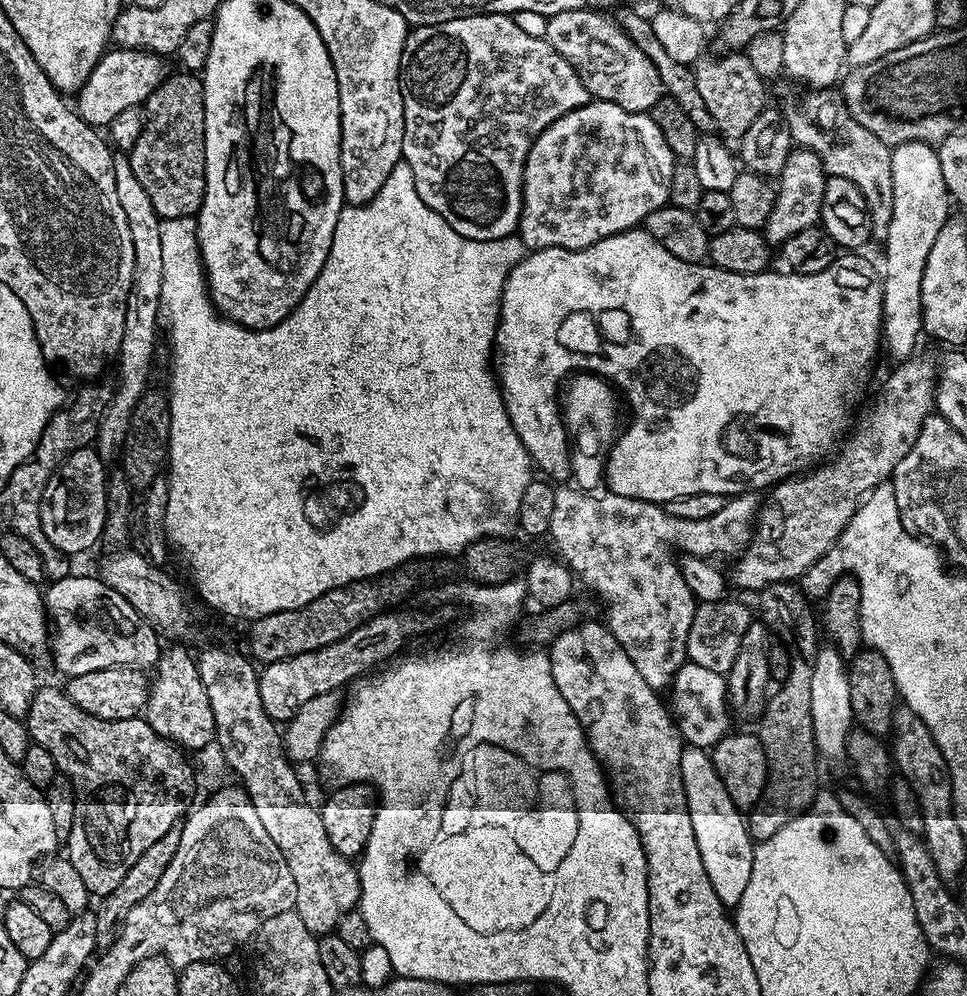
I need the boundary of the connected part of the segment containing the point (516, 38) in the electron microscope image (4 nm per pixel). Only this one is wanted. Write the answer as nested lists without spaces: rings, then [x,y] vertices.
[[[485,12],[483,16],[463,16],[454,18],[450,22],[431,24],[430,26],[416,26],[409,31],[404,49],[402,50],[402,62],[400,63],[400,89],[402,90],[402,110],[404,111],[404,137],[402,138],[403,163],[410,166],[414,174],[414,186],[439,216],[448,223],[458,234],[475,240],[497,240],[503,236],[513,235],[520,226],[520,199],[522,198],[522,186],[524,185],[524,163],[528,157],[532,143],[536,136],[542,134],[558,118],[570,114],[570,110],[581,108],[588,103],[590,97],[582,78],[548,44],[547,40],[539,36],[525,34],[516,24],[511,15],[498,12]]]

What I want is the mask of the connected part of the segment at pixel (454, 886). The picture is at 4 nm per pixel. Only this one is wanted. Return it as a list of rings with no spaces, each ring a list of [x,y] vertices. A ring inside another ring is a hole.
[[[490,828],[477,829],[472,832],[464,833],[463,836],[456,836],[456,839],[449,839],[448,841],[443,842],[434,842],[430,850],[430,853],[431,852],[430,864],[428,868],[426,867],[426,875],[428,879],[434,888],[438,890],[438,894],[441,894],[442,898],[444,898],[446,902],[450,903],[451,909],[454,910],[456,915],[458,915],[458,918],[461,918],[462,922],[466,922],[466,926],[470,926],[472,930],[476,930],[479,933],[520,931],[524,928],[529,928],[529,926],[531,926],[549,906],[550,898],[552,897],[551,875],[540,871],[538,866],[534,866],[534,862],[532,862],[530,858],[528,858],[526,854],[522,853],[520,850],[515,837],[511,837],[506,834],[506,830]]]

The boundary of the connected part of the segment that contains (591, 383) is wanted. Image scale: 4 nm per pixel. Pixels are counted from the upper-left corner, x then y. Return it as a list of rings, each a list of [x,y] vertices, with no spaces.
[[[574,370],[562,378],[562,382],[558,382],[558,390],[560,393],[557,400],[562,411],[564,434],[570,445],[571,463],[568,465],[568,473],[571,479],[576,479],[573,480],[576,482],[584,482],[580,480],[606,482],[609,468],[612,465],[611,455],[616,448],[620,448],[624,435],[637,425],[638,417],[635,408],[632,408],[631,403],[627,401],[626,394],[622,392],[621,388],[612,384],[612,380],[580,378],[580,370]]]

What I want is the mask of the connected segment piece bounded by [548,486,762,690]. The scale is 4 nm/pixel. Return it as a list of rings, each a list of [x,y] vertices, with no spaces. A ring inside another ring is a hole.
[[[557,487],[554,494],[554,514],[550,518],[548,536],[556,543],[555,551],[571,568],[573,577],[579,583],[581,580],[604,603],[604,612],[608,615],[606,627],[626,650],[630,662],[634,662],[634,670],[646,678],[650,687],[667,689],[676,677],[676,671],[688,660],[690,622],[698,603],[683,580],[677,557],[674,554],[672,557],[672,548],[705,558],[742,553],[752,540],[762,500],[756,497],[759,495],[755,491],[749,490],[725,499],[722,510],[710,518],[687,520],[672,516],[661,505],[651,504],[648,500],[626,498],[610,490],[583,492],[580,489],[583,487],[572,487],[576,488]]]

